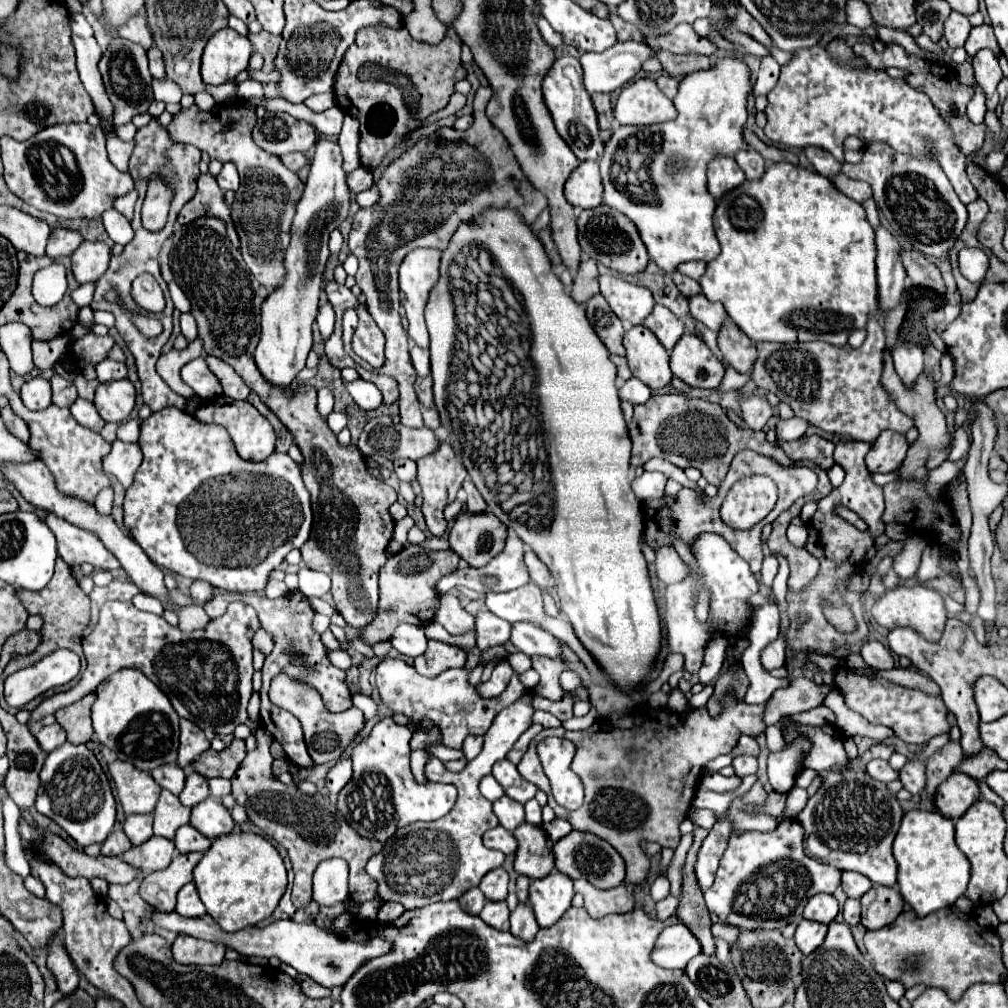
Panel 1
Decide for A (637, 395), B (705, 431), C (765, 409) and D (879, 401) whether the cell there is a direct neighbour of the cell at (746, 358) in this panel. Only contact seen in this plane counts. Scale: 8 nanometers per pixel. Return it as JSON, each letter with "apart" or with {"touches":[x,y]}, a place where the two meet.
{"A":"apart","B":"apart","C":"apart","D":{"touches":[756,357]}}

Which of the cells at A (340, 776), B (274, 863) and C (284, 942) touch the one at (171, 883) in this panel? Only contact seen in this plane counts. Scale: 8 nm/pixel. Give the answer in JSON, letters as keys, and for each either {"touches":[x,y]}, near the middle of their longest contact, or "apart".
{"A":"apart","B":{"touches":[195,866]},"C":{"touches":[161,910]}}

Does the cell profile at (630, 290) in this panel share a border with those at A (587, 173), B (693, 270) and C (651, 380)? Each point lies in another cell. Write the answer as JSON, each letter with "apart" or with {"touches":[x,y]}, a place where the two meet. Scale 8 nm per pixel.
{"A":"apart","B":"apart","C":{"touches":[634,326]}}

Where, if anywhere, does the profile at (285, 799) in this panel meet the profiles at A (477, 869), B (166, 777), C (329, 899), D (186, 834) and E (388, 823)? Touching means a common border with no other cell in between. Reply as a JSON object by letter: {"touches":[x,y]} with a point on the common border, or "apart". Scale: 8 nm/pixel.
{"A":{"touches":[373,878]},"B":"apart","C":{"touches":[327,859]},"D":"apart","E":{"touches":[352,826]}}

